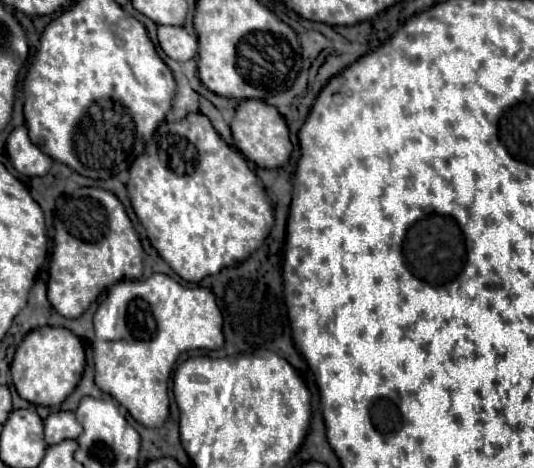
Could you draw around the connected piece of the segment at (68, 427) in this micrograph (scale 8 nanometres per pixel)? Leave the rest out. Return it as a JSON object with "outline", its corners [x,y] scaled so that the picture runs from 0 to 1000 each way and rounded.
{"outline":[[[99,878],[88,895],[84,895],[84,942],[88,951],[103,951],[110,942],[122,938],[144,938],[152,929],[155,912],[148,908],[148,900],[140,895],[137,878]]]}

